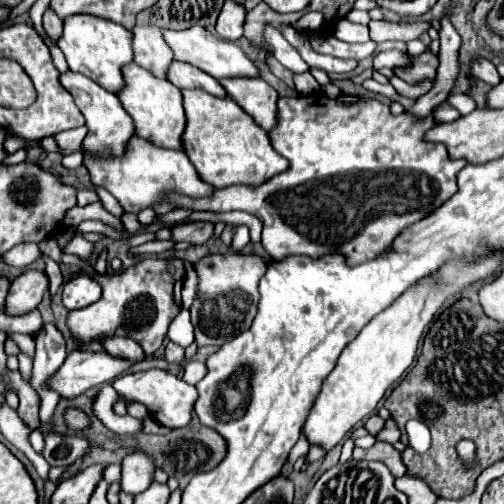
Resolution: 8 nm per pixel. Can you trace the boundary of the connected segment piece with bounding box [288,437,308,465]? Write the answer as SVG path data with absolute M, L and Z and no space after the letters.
M300 437L300 441L294 445L294 449L290 451L290 455L288 455L288 463L290 465L294 465L302 455L306 455L308 453L308 441L304 441L304 437Z

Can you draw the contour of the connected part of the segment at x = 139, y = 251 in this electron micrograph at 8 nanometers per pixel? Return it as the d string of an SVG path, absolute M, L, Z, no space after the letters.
M150 241L138 247L130 248L133 255L156 255L172 249L172 241Z

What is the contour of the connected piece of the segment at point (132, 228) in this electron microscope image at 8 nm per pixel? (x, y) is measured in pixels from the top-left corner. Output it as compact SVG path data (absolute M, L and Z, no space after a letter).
M127 212L124 213L121 216L121 221L124 227L126 228L126 230L128 230L129 232L136 232L146 228L146 226L140 225L137 219L137 215L133 213L127 213Z

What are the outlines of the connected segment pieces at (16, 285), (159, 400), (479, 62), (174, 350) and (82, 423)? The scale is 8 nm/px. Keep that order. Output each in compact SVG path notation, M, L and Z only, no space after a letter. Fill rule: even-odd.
M28 269L28 271L20 273L12 281L8 297L6 297L4 311L8 315L12 315L12 317L30 313L32 309L38 307L38 303L42 301L46 291L48 291L48 277L46 277L46 273Z
M148 369L148 371L138 371L138 373L128 373L124 377L118 377L116 381L112 381L112 387L116 389L116 393L126 399L126 401L138 401L148 409L148 415L152 419L156 419L158 423L162 423L168 429L178 429L178 427L186 427L190 423L192 417L192 409L196 403L196 387L188 385L186 381L182 381L180 377L162 371L162 369Z
M474 57L472 65L470 65L470 73L472 73L472 77L476 77L476 79L488 83L488 85L498 85L500 79L502 79L498 75L496 67L492 65L492 61L486 59L486 57Z
M176 343L166 345L166 361L169 363L182 363L184 361L184 349Z
M66 409L66 423L74 431L84 431L90 425L88 417L80 409Z

